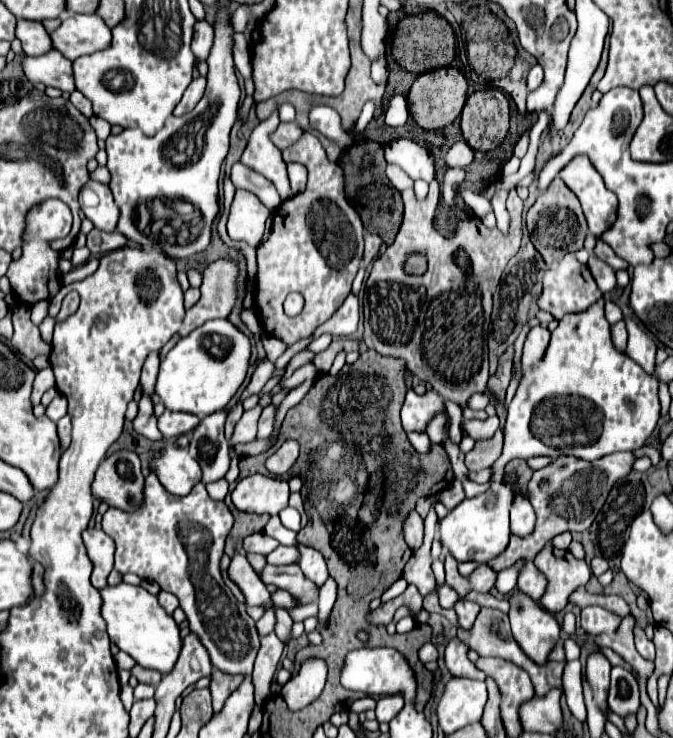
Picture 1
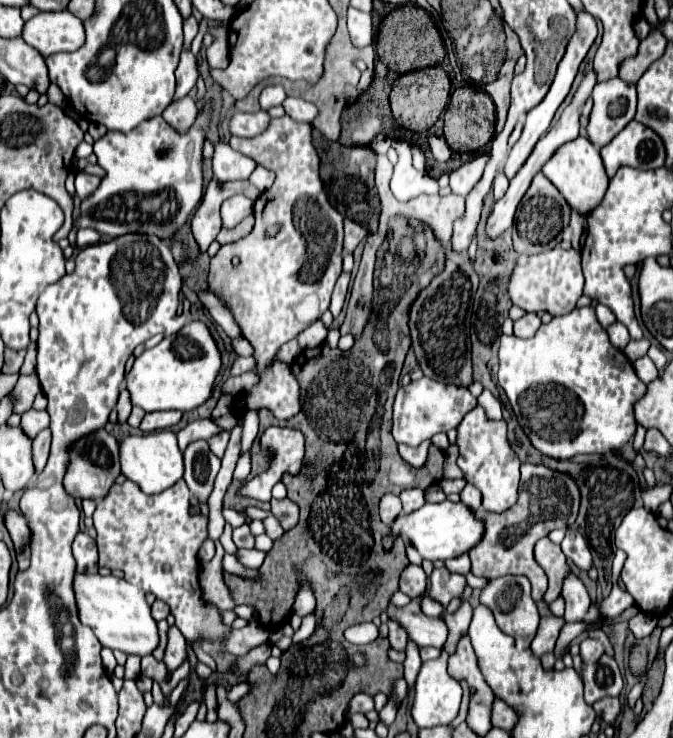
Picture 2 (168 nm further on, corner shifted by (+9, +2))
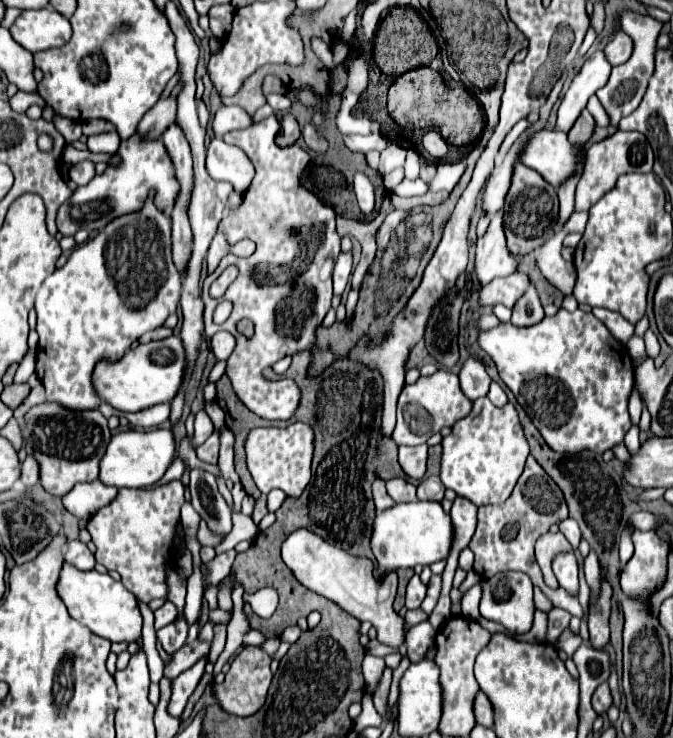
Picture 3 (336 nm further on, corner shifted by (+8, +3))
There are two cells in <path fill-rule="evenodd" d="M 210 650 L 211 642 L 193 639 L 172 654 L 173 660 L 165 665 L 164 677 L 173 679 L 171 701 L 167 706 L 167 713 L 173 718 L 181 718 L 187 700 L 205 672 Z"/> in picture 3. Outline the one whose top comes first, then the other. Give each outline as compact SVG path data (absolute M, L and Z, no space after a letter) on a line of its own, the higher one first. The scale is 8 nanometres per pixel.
M192 640L187 641L178 652L172 654L173 660L165 665L164 677L175 679L181 672L191 668L200 658L208 657L211 642Z
M207 657L200 658L191 668L187 668L177 678L173 679L171 701L167 706L167 713L173 718L181 718L187 700L192 695L192 691L197 688L199 680L205 672L207 659Z

